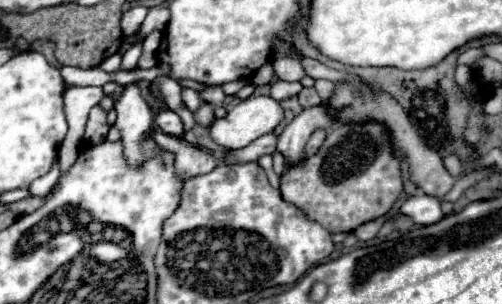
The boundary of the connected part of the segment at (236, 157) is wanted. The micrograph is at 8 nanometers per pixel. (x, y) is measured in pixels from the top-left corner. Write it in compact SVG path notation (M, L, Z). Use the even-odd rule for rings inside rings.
M266 134L260 136L258 140L250 142L246 148L240 150L226 150L222 156L224 164L246 164L246 162L256 162L260 156L264 154L274 154L276 150L276 136L274 134Z

